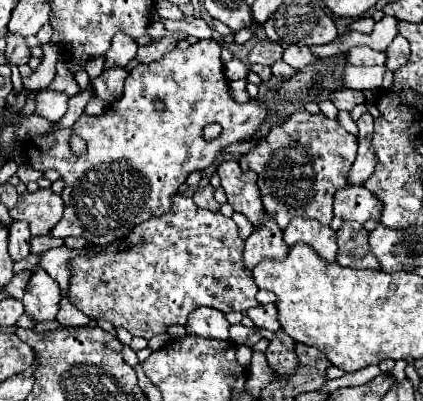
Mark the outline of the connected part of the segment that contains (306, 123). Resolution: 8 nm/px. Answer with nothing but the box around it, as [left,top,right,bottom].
[239,110,357,230]

